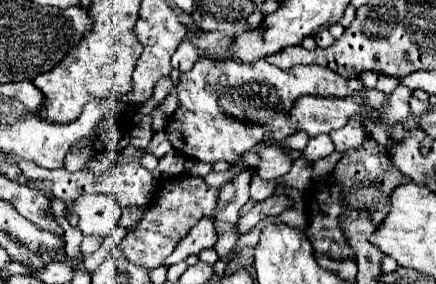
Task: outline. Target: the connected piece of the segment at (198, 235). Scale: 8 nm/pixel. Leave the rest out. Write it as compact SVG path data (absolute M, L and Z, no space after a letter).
M214 215L200 219L200 221L190 229L190 233L186 235L186 239L182 239L182 241L176 245L174 253L164 261L164 265L174 265L174 263L186 259L186 257L192 255L192 253L200 253L202 249L214 247L214 245L216 245L216 231L214 231L212 221L214 221Z

